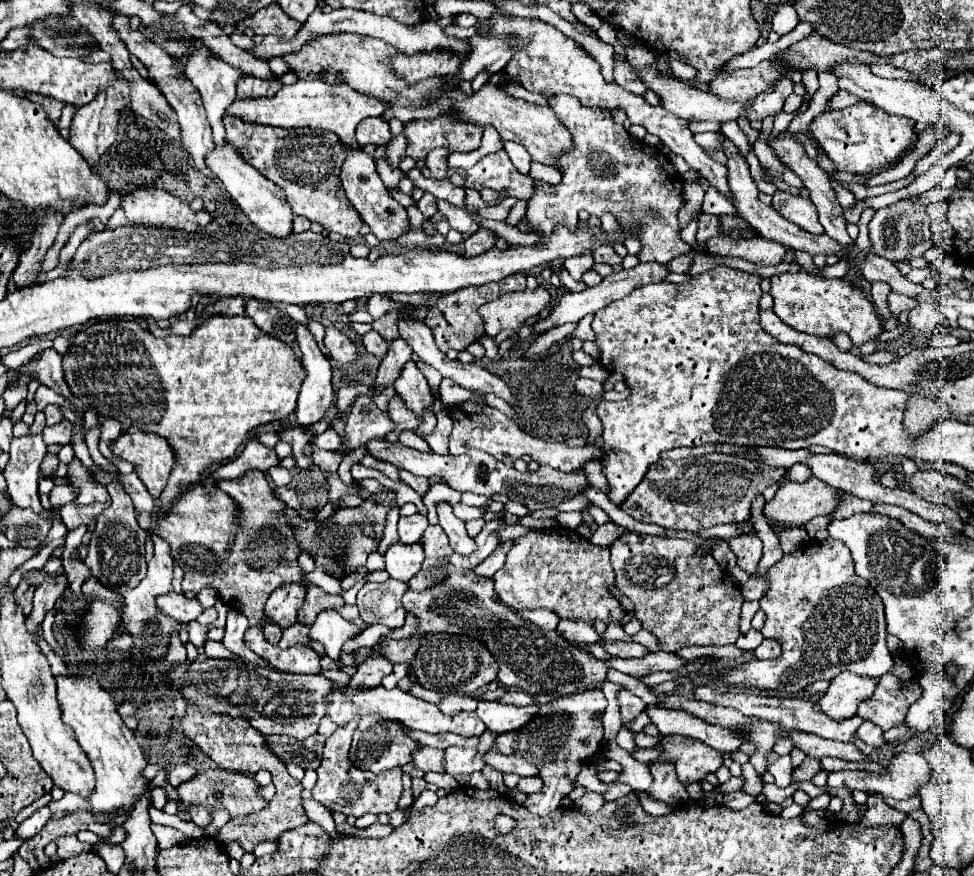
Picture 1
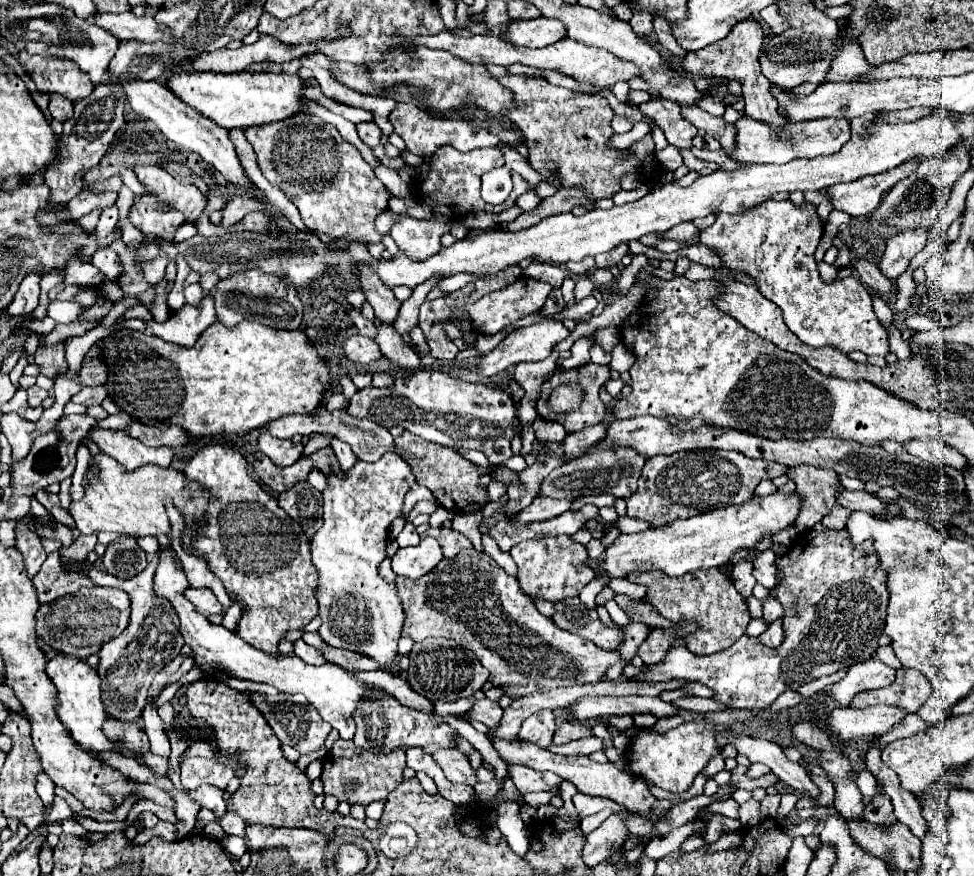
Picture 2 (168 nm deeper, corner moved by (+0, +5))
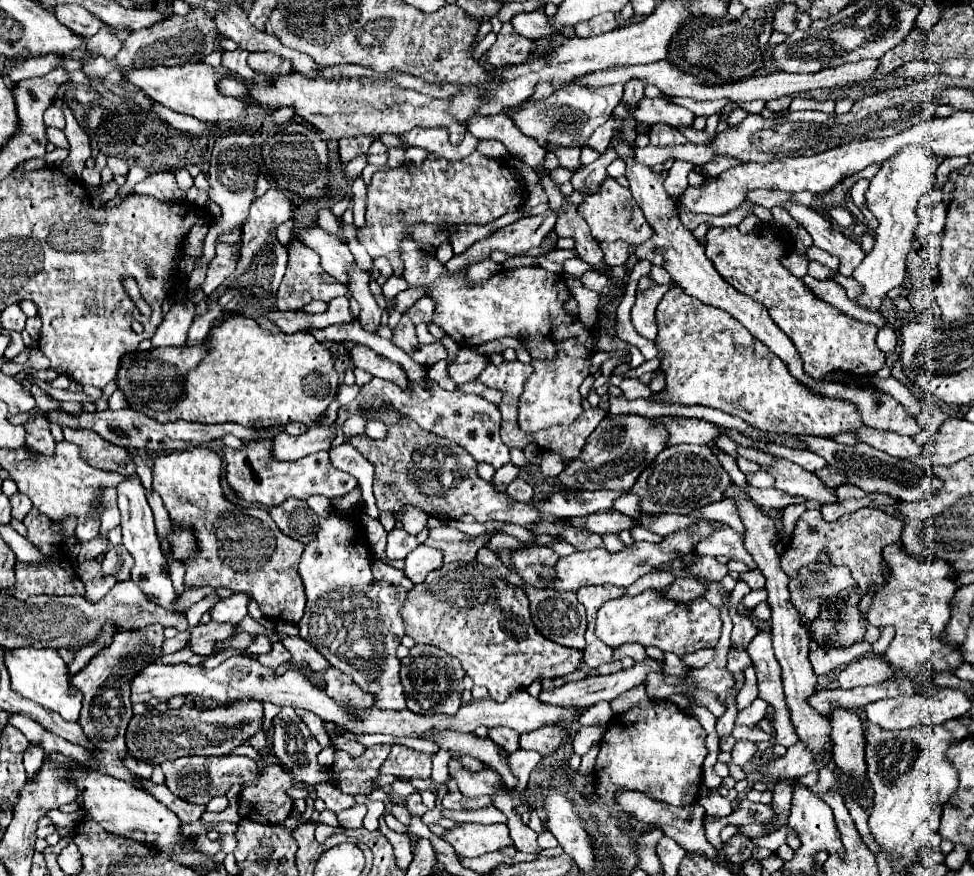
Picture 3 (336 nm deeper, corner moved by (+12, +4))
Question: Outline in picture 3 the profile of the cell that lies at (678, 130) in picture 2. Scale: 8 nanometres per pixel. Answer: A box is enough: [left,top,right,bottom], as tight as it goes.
[650,123,688,147]

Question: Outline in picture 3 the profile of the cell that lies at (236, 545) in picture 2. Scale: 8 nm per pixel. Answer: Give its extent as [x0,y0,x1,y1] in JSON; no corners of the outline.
[152,447,306,624]

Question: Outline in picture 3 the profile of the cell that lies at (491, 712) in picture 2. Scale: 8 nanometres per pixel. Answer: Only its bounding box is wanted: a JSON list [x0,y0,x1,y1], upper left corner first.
[490,727,520,753]

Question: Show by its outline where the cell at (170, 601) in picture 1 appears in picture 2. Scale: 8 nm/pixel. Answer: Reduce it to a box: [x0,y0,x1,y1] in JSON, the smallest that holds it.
[186,588,224,616]

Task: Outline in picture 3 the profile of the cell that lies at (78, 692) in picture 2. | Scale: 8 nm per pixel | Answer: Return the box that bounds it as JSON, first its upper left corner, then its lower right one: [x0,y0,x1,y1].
[4,647,82,721]

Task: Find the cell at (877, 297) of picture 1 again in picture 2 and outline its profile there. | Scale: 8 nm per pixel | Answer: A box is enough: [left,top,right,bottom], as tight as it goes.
[878,230,928,280]

